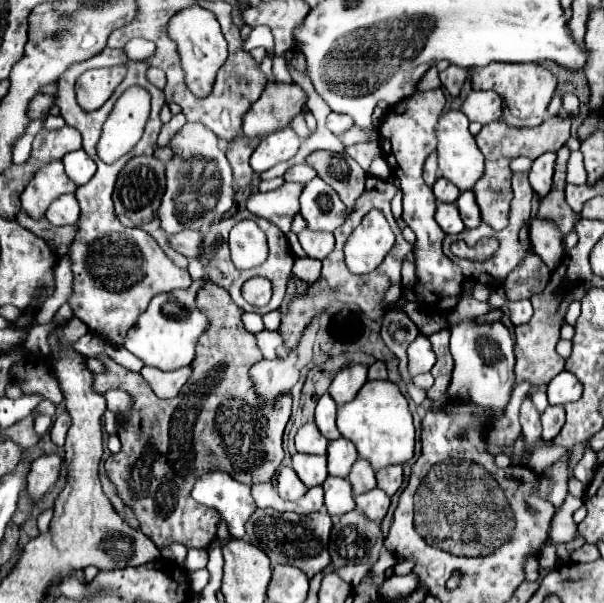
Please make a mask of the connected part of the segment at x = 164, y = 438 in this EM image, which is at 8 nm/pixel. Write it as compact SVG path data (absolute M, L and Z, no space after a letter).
M207 281L205 287L197 293L197 307L207 315L209 327L199 337L197 357L191 363L193 375L175 399L159 399L149 387L149 383L141 377L141 373L133 373L117 365L109 357L101 359L109 371L103 375L95 375L95 389L99 393L105 393L109 389L123 389L133 397L133 409L129 413L129 419L121 423L119 431L123 447L117 455L111 455L105 461L105 471L109 481L115 485L121 501L127 507L131 507L135 517L139 519L141 531L157 547L165 547L177 541L183 543L185 547L207 549L215 541L219 513L215 509L199 505L191 497L195 481L209 469L229 471L237 481L247 485L259 481L261 483L271 481L283 461L281 437L291 415L291 395L283 395L275 403L275 407L269 407L269 403L261 403L261 399L253 395L253 385L249 383L249 367L261 361L263 357L259 347L255 347L255 337L245 331L241 323L241 311L233 303L229 293L223 287L217 287L215 283Z

